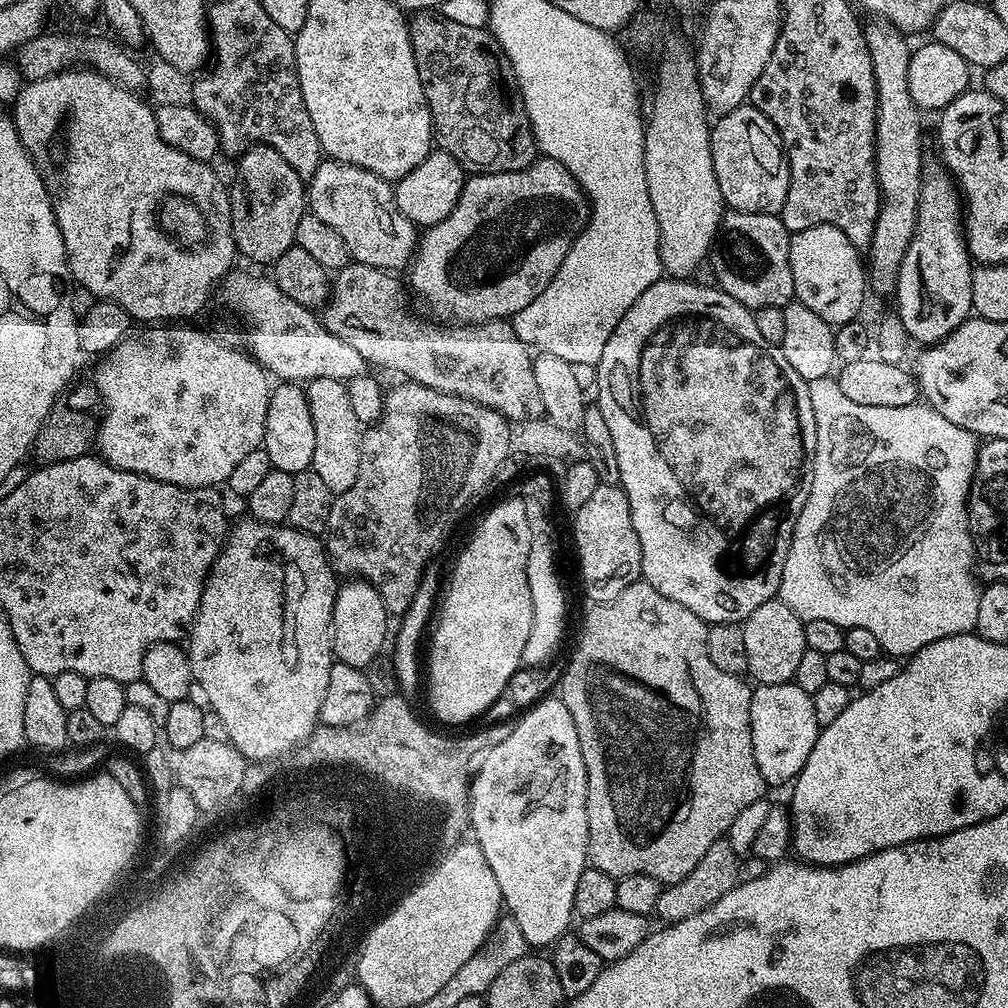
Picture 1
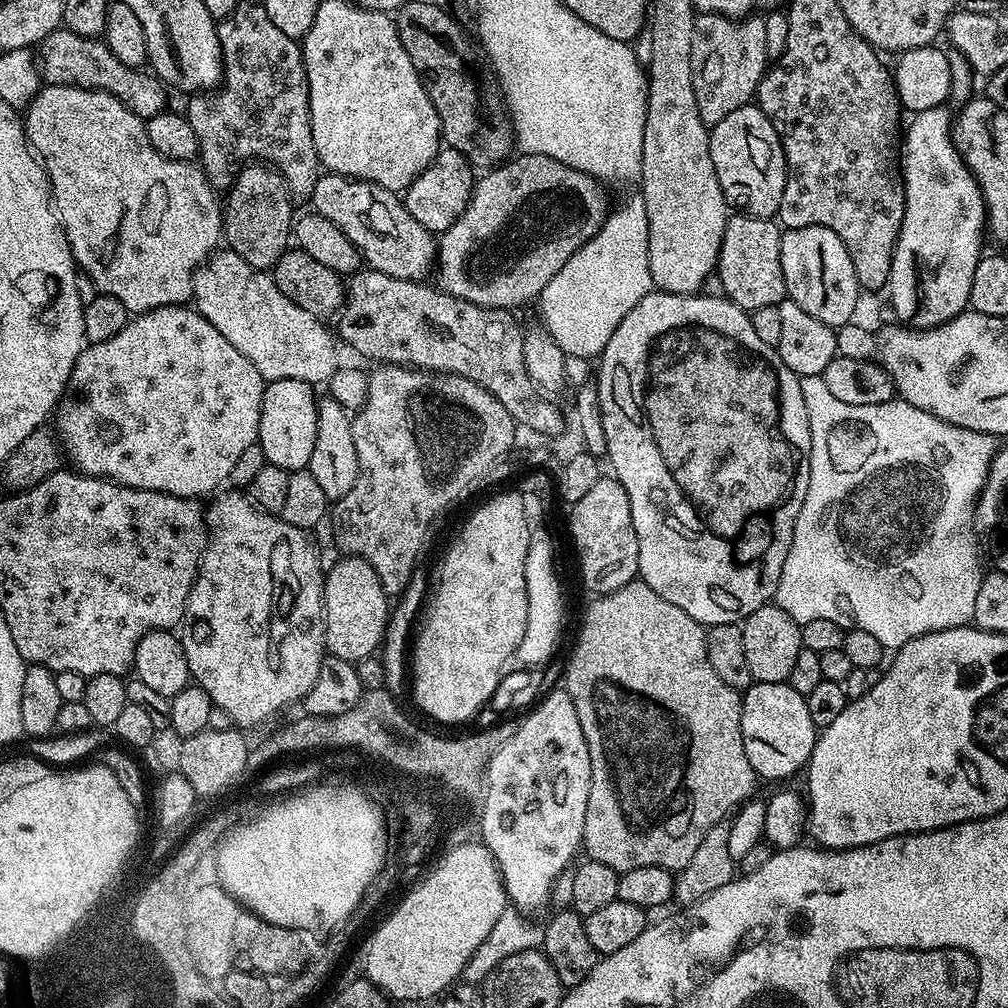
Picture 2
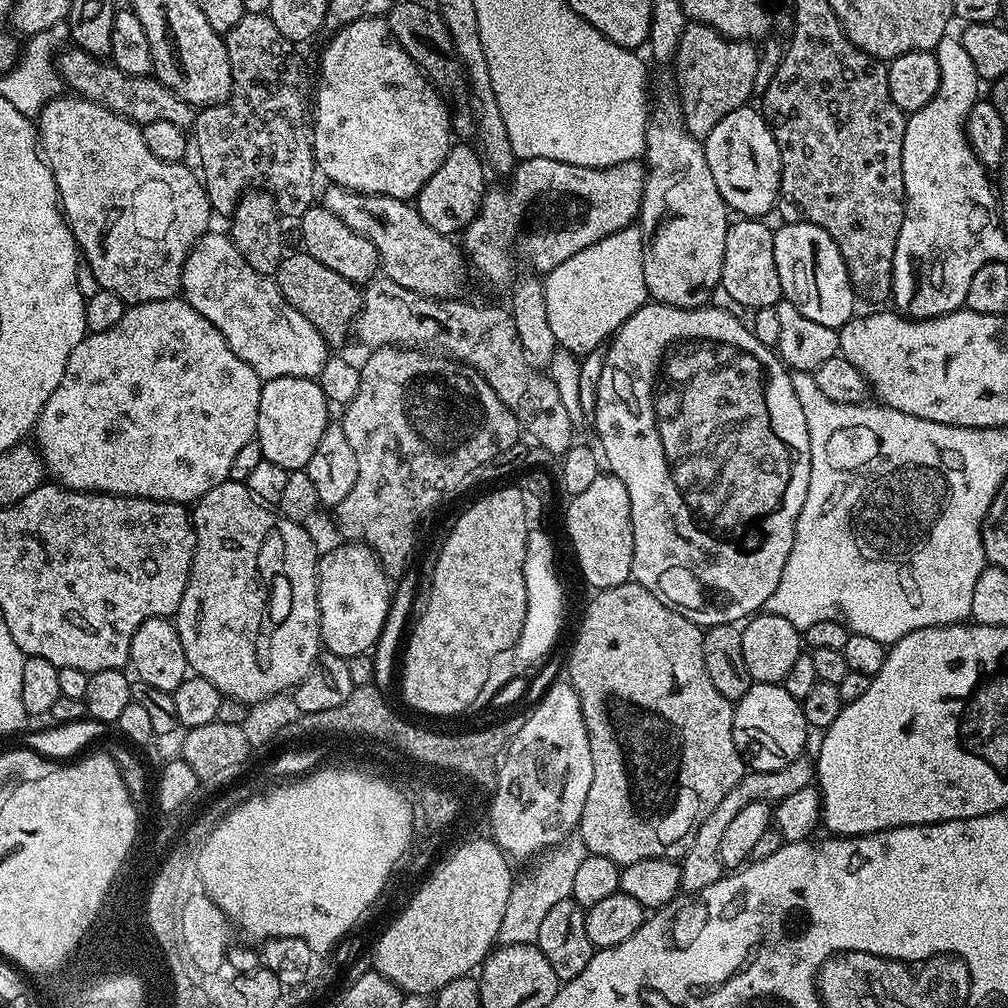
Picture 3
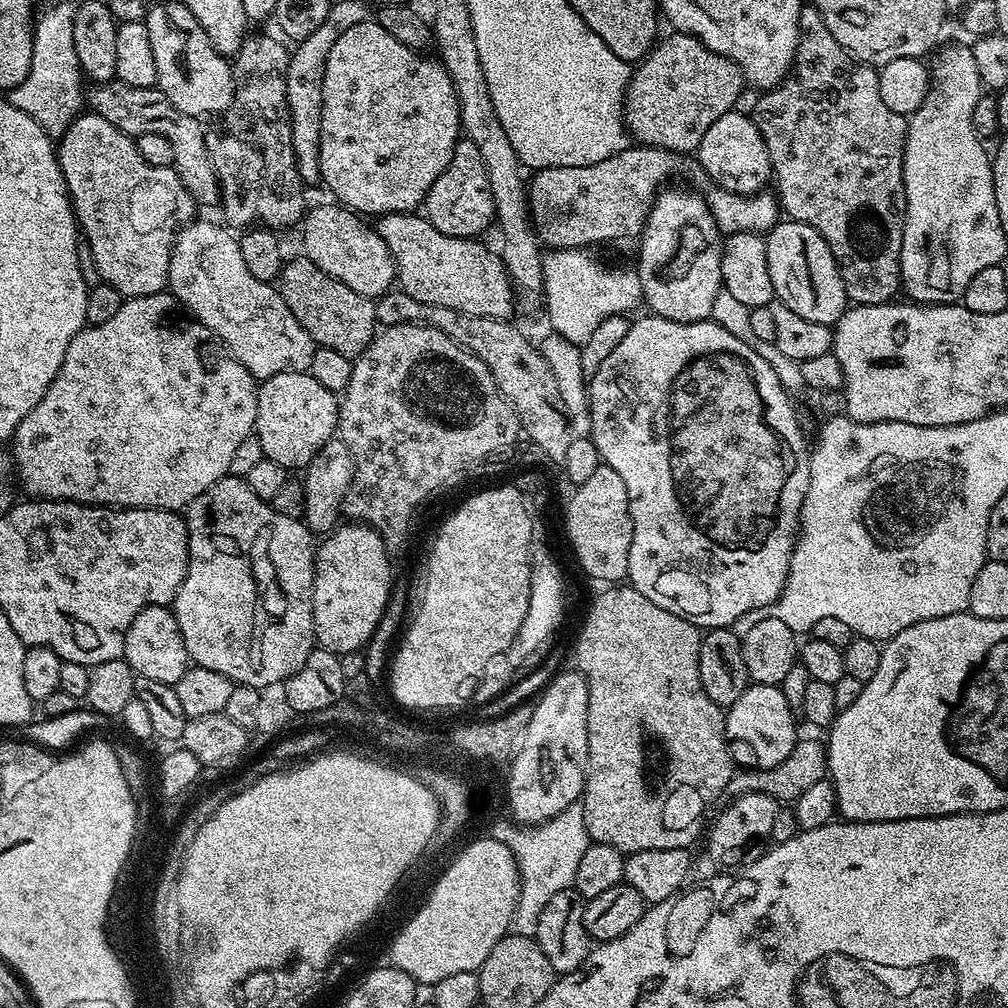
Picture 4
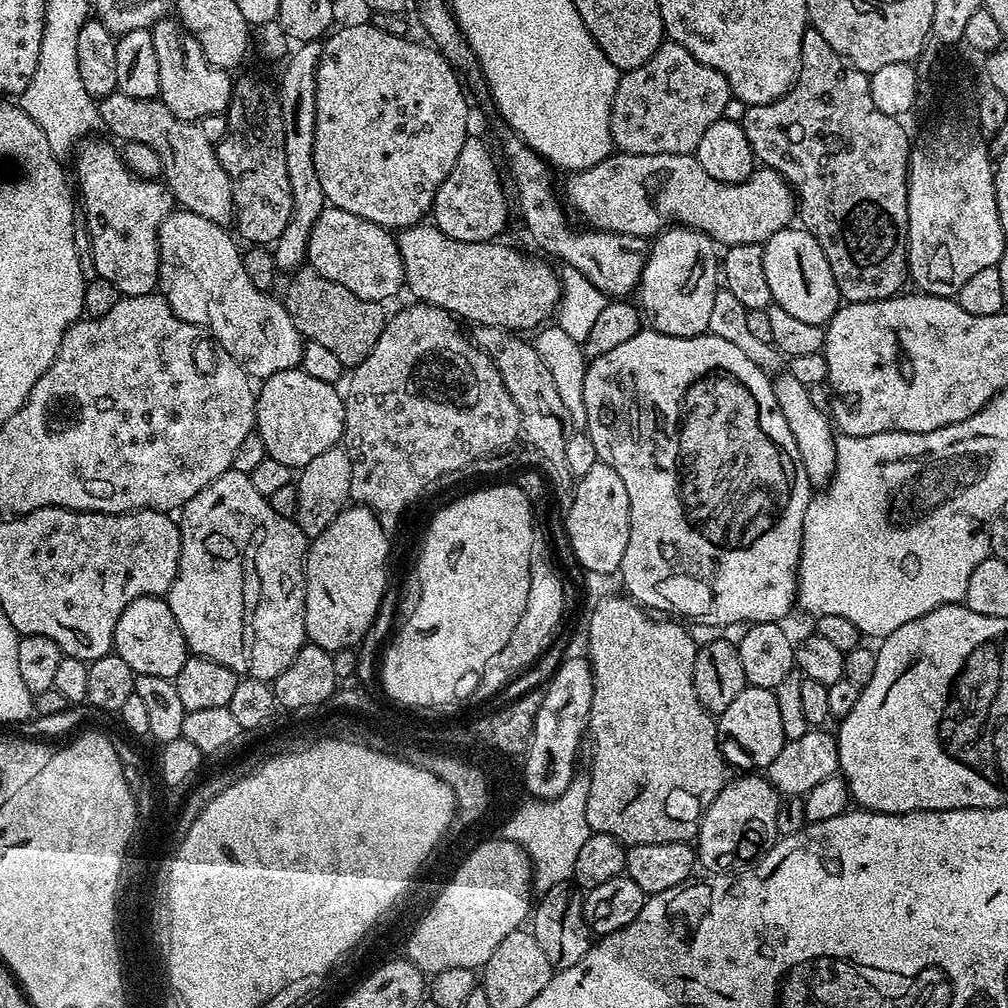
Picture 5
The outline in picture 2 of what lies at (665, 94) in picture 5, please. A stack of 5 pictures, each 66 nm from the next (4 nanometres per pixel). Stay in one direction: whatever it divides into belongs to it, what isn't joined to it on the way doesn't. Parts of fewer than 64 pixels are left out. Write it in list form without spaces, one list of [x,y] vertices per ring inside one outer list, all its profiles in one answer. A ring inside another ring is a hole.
[[[700,12],[692,39],[692,75],[696,81],[696,101],[702,122],[709,126],[722,122],[726,114],[734,114],[742,106],[753,103],[760,79],[770,67],[768,60],[768,28],[760,14],[752,14],[737,22],[717,12]]]

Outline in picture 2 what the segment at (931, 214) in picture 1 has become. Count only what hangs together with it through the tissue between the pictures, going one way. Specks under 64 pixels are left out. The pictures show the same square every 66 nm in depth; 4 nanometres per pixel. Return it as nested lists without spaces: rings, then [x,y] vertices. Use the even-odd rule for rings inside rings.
[[[947,107],[931,108],[915,113],[908,124],[908,133],[902,136],[902,179],[904,182],[904,221],[900,224],[900,230],[896,238],[896,249],[892,251],[892,265],[890,266],[890,278],[886,285],[886,296],[890,301],[891,311],[896,311],[896,316],[902,323],[908,324],[909,329],[919,330],[921,328],[937,328],[960,315],[969,307],[970,282],[974,282],[974,266],[978,266],[984,240],[986,241],[986,213],[984,210],[984,199],[980,193],[974,174],[966,166],[966,162],[958,154],[958,150],[952,141],[953,113],[947,112]]]

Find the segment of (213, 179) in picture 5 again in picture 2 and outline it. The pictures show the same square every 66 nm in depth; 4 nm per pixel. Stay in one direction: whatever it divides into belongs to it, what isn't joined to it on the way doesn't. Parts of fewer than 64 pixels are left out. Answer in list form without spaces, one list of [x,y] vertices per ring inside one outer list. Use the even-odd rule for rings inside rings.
[[[63,26],[55,28],[38,45],[39,74],[48,84],[69,84],[79,88],[98,88],[126,104],[131,112],[145,118],[165,111],[166,88],[151,71],[143,67],[131,68],[110,54],[103,39],[74,34]]]

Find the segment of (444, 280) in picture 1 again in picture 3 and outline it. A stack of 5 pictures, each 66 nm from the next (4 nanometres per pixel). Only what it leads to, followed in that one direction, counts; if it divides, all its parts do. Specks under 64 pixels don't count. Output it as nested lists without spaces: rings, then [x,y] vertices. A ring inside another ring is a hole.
[[[530,158],[529,160],[521,160],[513,169],[510,179],[507,181],[508,188],[496,188],[485,191],[484,200],[480,204],[478,214],[468,227],[463,229],[462,251],[466,257],[467,263],[471,265],[476,272],[488,284],[500,288],[503,284],[511,285],[514,280],[512,276],[512,248],[516,251],[516,256],[524,264],[529,264],[531,271],[536,274],[547,274],[550,270],[554,270],[554,266],[562,266],[562,262],[566,262],[566,258],[574,258],[574,254],[578,254],[578,250],[586,250],[586,246],[594,246],[594,242],[602,242],[602,238],[606,238],[610,234],[620,232],[624,228],[635,225],[640,214],[640,199],[644,196],[644,177],[646,168],[640,160],[631,160],[630,162],[622,162],[618,166],[610,166],[609,168],[591,168],[590,166],[574,166],[570,162],[554,162],[554,158]]]

